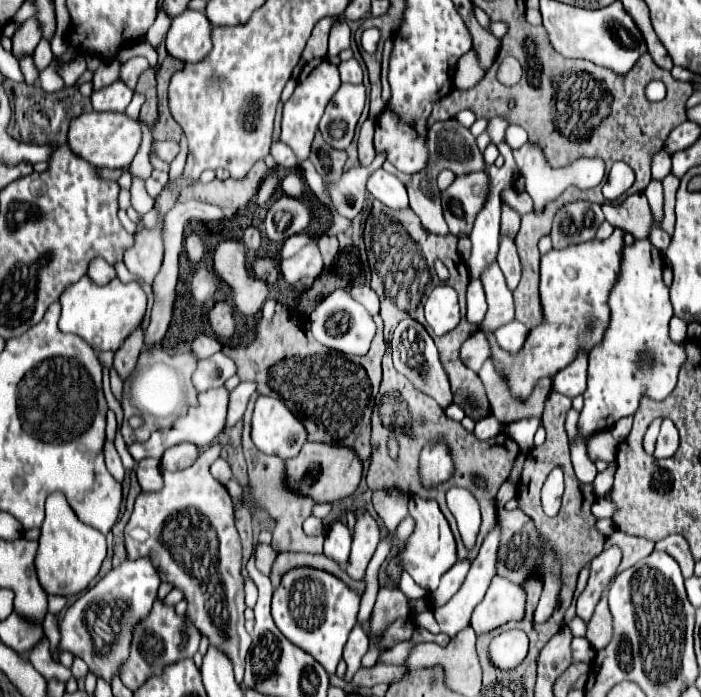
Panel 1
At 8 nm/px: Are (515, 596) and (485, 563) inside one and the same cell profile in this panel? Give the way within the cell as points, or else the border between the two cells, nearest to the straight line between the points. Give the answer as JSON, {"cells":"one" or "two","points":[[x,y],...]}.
{"cells":"two","points":[[470,626],[475,607],[485,598],[485,593],[493,577],[496,577],[496,575]]}

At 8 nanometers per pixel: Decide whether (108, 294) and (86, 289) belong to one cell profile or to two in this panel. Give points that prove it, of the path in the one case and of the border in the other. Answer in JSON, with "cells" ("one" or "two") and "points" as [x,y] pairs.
{"cells":"one","points":[[97,294]]}

